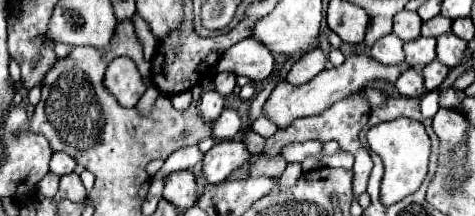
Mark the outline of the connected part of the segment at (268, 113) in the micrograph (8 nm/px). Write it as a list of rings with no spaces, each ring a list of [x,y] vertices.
[[[350,55],[347,56],[344,63],[338,68],[324,69],[317,77],[313,77],[307,85],[299,85],[299,87],[291,87],[287,81],[279,83],[273,93],[269,95],[267,103],[263,105],[263,115],[267,119],[271,119],[279,129],[289,127],[295,119],[299,117],[311,117],[311,115],[319,115],[323,113],[327,107],[331,107],[335,101],[357,93],[365,87],[365,83],[373,81],[373,79],[387,79],[391,83],[395,83],[395,79],[407,69],[409,65],[397,65],[397,67],[389,67],[389,65],[381,65],[377,61],[373,61],[367,55]]]

